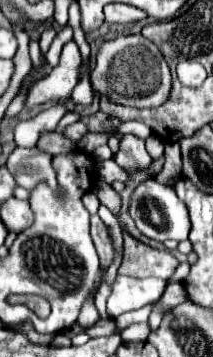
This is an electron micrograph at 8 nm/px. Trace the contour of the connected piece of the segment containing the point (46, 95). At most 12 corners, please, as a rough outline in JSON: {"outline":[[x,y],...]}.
{"outline":[[67,42],[59,64],[35,82],[27,108],[67,100],[79,80],[81,54]]}

